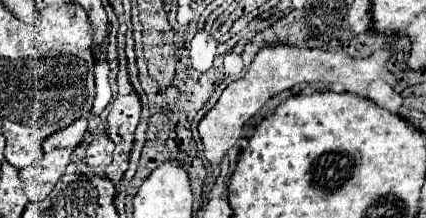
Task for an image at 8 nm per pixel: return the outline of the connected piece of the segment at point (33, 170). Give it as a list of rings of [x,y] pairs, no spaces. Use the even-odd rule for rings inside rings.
[[[69,149],[51,151],[45,153],[31,167],[19,171],[29,201],[43,201],[51,193],[55,183],[63,177],[65,167],[69,165],[69,155],[71,155]]]

